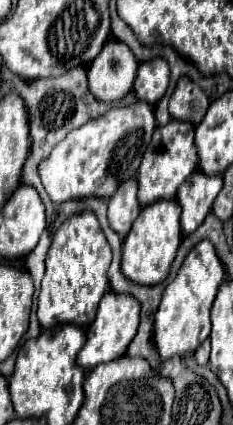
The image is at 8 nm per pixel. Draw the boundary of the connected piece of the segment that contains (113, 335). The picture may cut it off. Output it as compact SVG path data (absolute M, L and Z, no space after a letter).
M107 292L107 294L103 296L103 300L99 302L97 318L95 318L93 324L87 328L87 342L85 342L83 350L79 352L79 366L83 366L83 370L91 370L91 368L95 368L97 364L111 362L111 360L123 356L123 354L127 352L129 342L131 342L133 336L137 334L139 310L141 310L141 304L139 304L133 296Z

